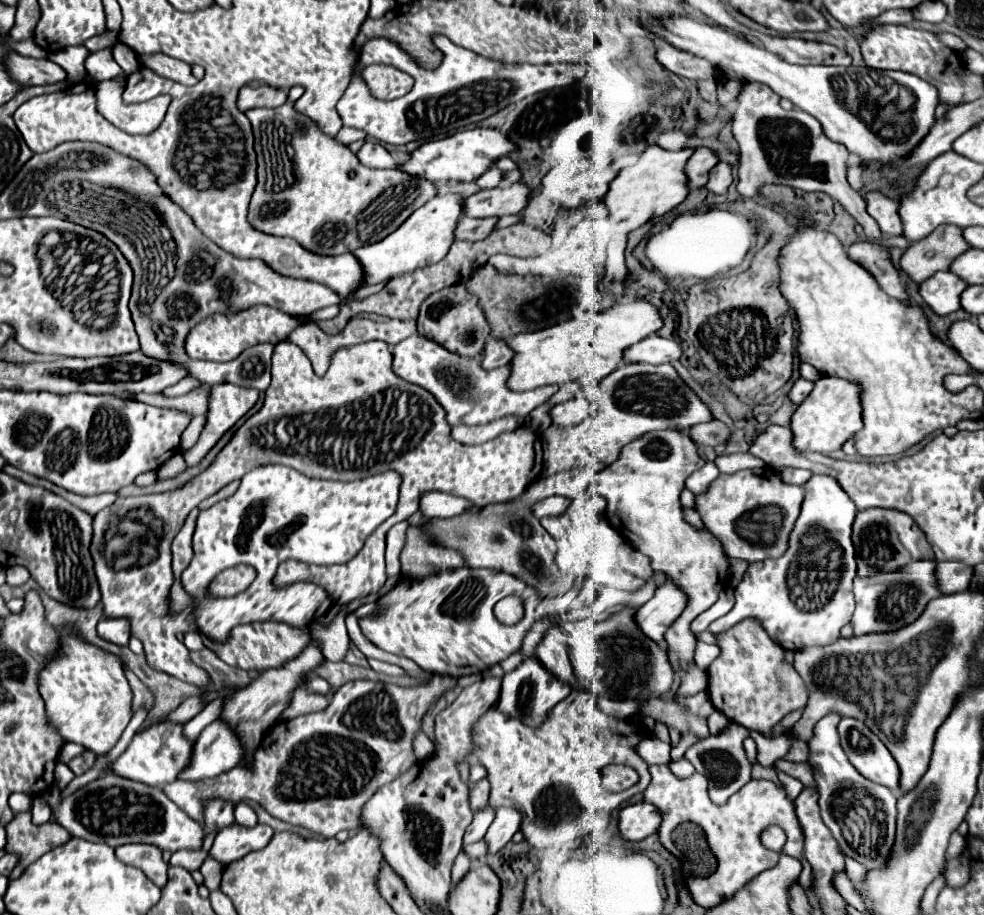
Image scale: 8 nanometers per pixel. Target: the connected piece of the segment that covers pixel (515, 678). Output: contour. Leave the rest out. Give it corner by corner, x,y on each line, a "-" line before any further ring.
530,657
522,665
518,665
512,673
504,675
504,679
502,679
502,695
500,695
500,701
498,701
496,707
504,715
514,717
514,719
522,721
528,727
540,727
546,721
548,711
556,703
566,699
570,695
570,691
572,689
568,689
568,685
564,685
560,681
554,681
554,677
534,657

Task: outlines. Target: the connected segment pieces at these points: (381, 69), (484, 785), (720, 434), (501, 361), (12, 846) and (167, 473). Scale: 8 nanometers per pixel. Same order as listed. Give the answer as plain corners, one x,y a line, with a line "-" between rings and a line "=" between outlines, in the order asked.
386,65
362,67
362,79
376,99
396,99
412,89
412,77
=
480,781
470,789
470,803
472,803
472,811
476,809
484,809
488,807
488,781
=
710,421
710,423
700,423
690,429
690,437
694,443
706,445
706,447
716,447
716,445
726,445
730,439
730,429
722,421
=
488,339
488,345
484,347
482,353
482,365
484,369
494,369
494,367
502,367
508,365
514,357
512,347
508,347
508,343
504,339
=
22,811
22,813
16,813
14,819
6,825
6,833
8,833
8,843
6,843
6,849
10,853
16,853
20,857
18,867
15,867
9,876
10,880
17,879
22,875
24,869
36,857
42,855
42,849
44,853
52,851
54,847
58,845
64,845
66,841
72,839
72,835
56,825
56,823
44,823
44,825
34,825
30,821
30,811
=
168,459
168,461
158,469
156,479
158,479
158,481
160,481
160,479
174,479
176,475
184,473
186,469
188,469
188,465
186,465
184,459

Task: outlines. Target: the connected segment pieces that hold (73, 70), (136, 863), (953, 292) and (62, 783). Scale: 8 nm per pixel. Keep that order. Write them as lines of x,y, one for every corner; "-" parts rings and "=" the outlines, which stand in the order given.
78,45
78,47
68,47
68,49
62,49
62,51
50,53
48,59
64,65
64,69
68,69
68,79
74,81
74,83
80,83
86,75
84,61
86,61
88,55
90,55
90,51
84,45
=
122,845
116,849
116,857
132,867
138,867
144,871
144,875
154,881
158,887
166,885
166,871
168,863
162,859
162,851
154,845
=
940,271
920,283
920,295
938,315
950,315
960,309
960,295
968,287
956,273
=
57,762
57,767
55,767
55,782
58,781
58,787
60,789
64,789
70,781
72,781
75,777
74,773
71,771
69,767
67,767
67,764
63,762

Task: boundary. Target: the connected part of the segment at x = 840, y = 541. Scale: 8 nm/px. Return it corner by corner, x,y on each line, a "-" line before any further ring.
812,475
804,485
806,497
802,503
802,513
796,521
796,527
790,535
788,551
778,559
768,559
762,563
752,563
740,585
734,589
734,607
714,623
710,623
712,633
724,633
736,623
744,619
756,619
764,627
764,631
786,651
798,651
812,645
830,645
840,637
840,629
850,623
854,613
854,595
852,581
856,577
856,561
854,561
854,545
852,545
852,523
856,517
856,505
850,497
832,481
828,475

